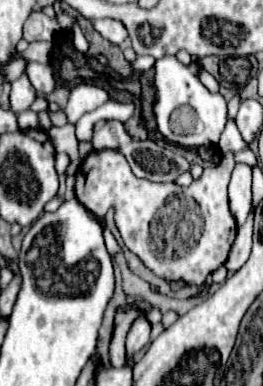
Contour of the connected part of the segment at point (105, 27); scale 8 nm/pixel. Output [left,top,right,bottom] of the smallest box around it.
[93,19,127,45]

